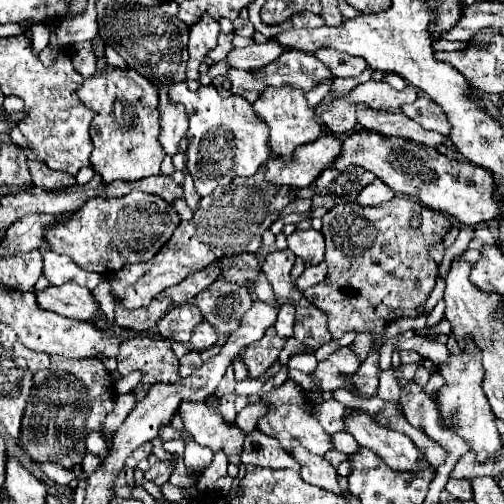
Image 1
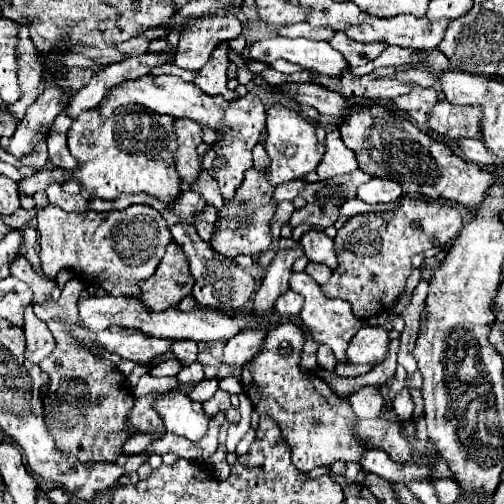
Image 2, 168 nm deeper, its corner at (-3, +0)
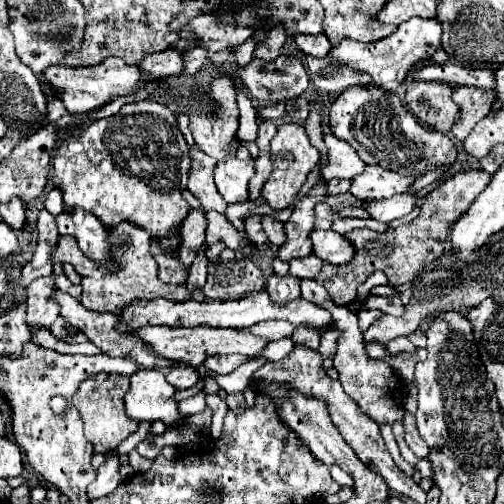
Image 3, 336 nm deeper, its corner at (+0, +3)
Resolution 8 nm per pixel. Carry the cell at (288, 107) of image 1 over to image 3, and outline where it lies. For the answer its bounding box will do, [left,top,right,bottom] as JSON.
[262,123,320,211]

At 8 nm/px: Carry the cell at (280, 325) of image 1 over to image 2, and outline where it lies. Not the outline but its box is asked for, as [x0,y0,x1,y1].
[275,290,303,316]

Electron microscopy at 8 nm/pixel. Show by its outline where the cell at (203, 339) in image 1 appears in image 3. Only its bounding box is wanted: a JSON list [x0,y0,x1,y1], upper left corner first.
[204,355,244,373]

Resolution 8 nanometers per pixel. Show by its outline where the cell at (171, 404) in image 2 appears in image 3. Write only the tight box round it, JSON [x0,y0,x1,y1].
[124,369,182,427]

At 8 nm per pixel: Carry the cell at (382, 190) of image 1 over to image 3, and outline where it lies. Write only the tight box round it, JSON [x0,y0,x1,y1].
[350,165,414,201]

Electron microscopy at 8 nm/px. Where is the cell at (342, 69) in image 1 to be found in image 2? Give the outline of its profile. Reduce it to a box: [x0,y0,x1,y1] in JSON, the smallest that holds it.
[329,32,387,68]

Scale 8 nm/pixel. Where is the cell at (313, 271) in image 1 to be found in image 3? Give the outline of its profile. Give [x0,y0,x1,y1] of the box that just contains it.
[288,255,322,279]

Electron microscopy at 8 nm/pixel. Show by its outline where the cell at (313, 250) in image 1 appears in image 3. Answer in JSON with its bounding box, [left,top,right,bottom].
[310,231,354,265]

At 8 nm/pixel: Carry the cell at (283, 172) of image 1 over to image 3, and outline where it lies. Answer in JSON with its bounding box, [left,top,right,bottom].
[324,133,366,179]

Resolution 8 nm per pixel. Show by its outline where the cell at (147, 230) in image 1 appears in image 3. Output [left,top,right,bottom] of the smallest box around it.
[52,225,204,315]

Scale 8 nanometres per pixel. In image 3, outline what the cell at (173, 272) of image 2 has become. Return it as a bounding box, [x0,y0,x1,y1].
[178,207,206,267]

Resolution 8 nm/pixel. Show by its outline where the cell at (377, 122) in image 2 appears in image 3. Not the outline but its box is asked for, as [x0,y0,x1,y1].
[330,87,458,177]

